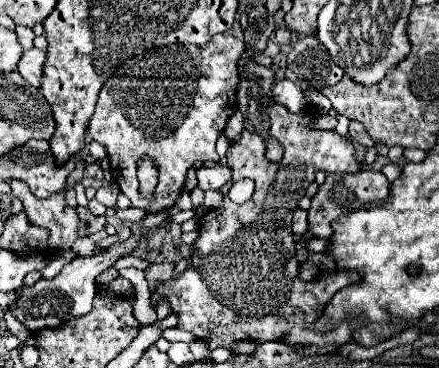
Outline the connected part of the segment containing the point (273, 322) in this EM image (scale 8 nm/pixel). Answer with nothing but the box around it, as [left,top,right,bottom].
[152,104,360,350]

